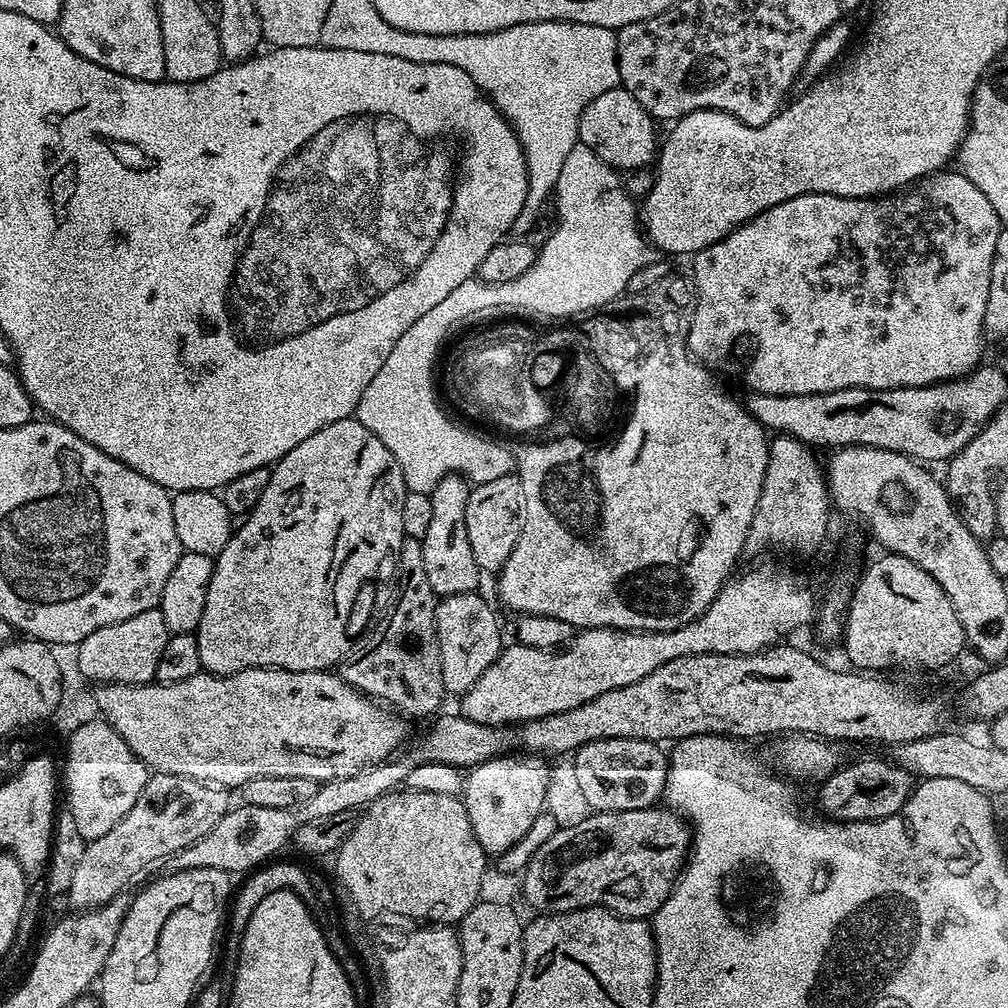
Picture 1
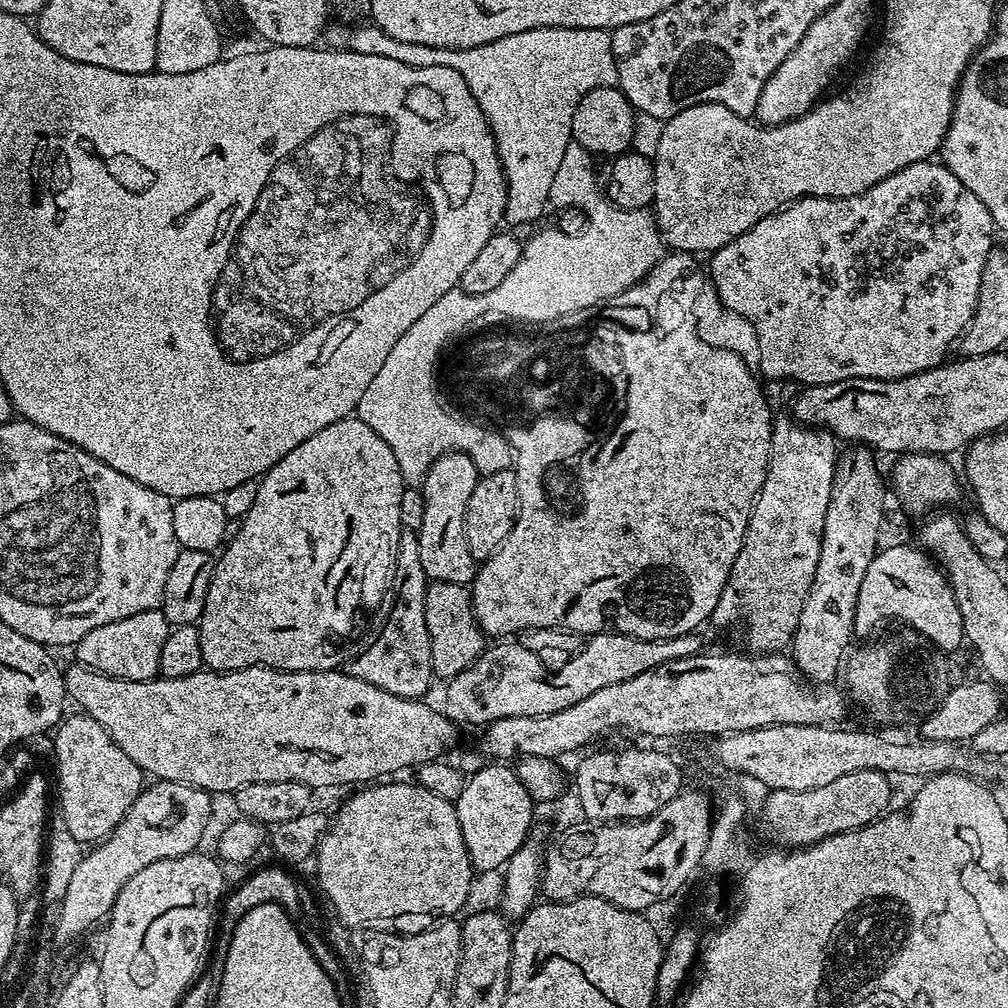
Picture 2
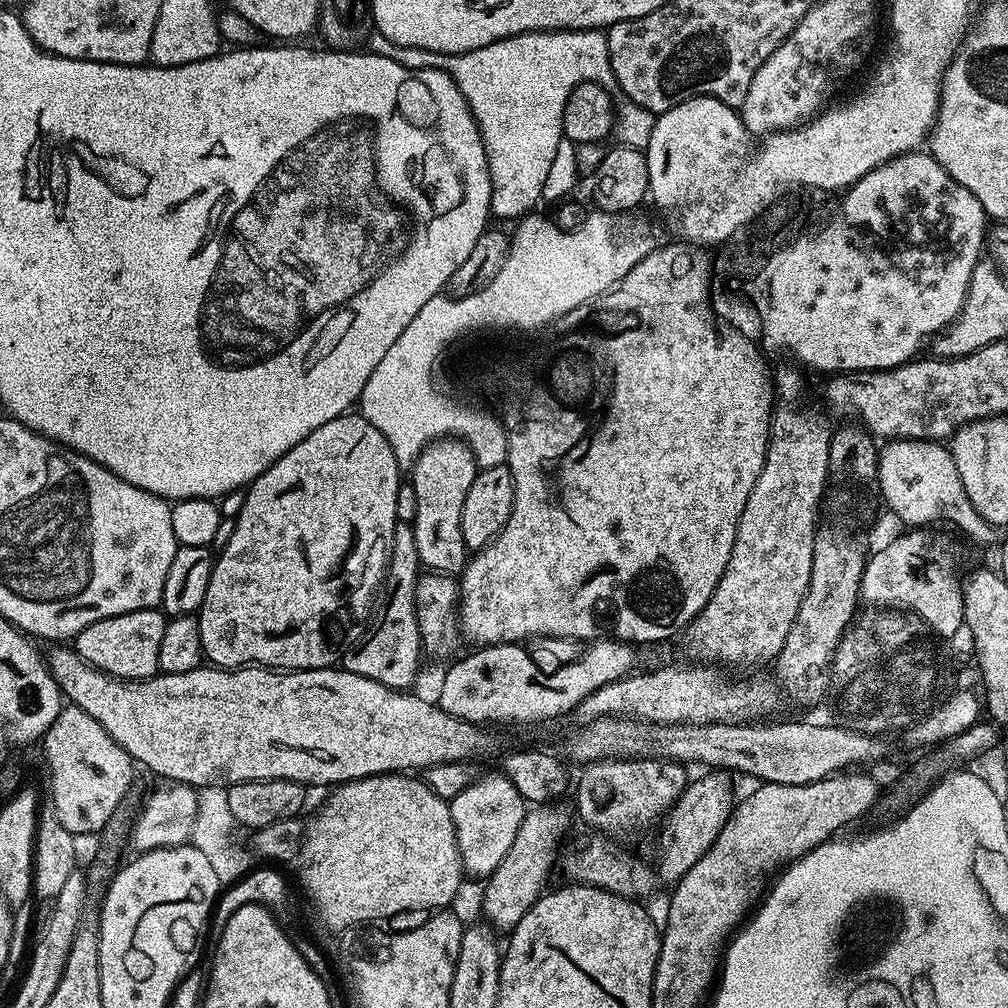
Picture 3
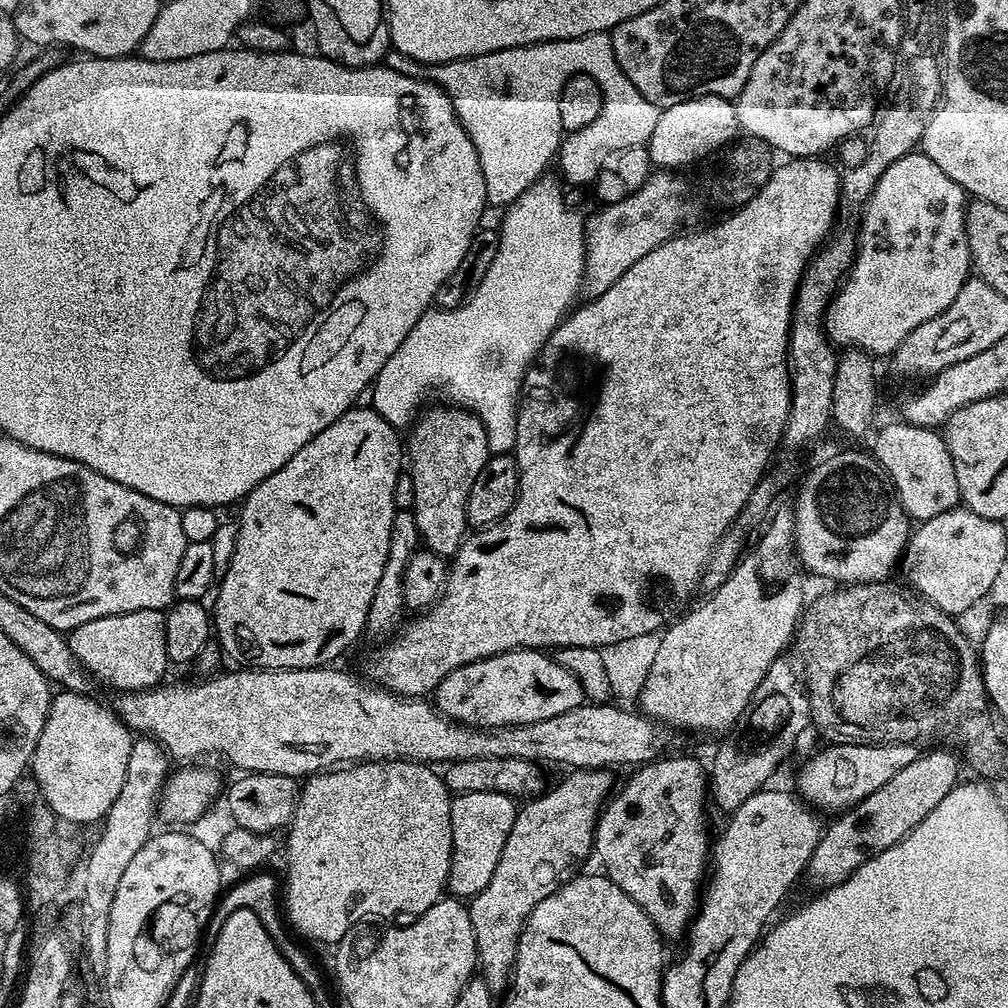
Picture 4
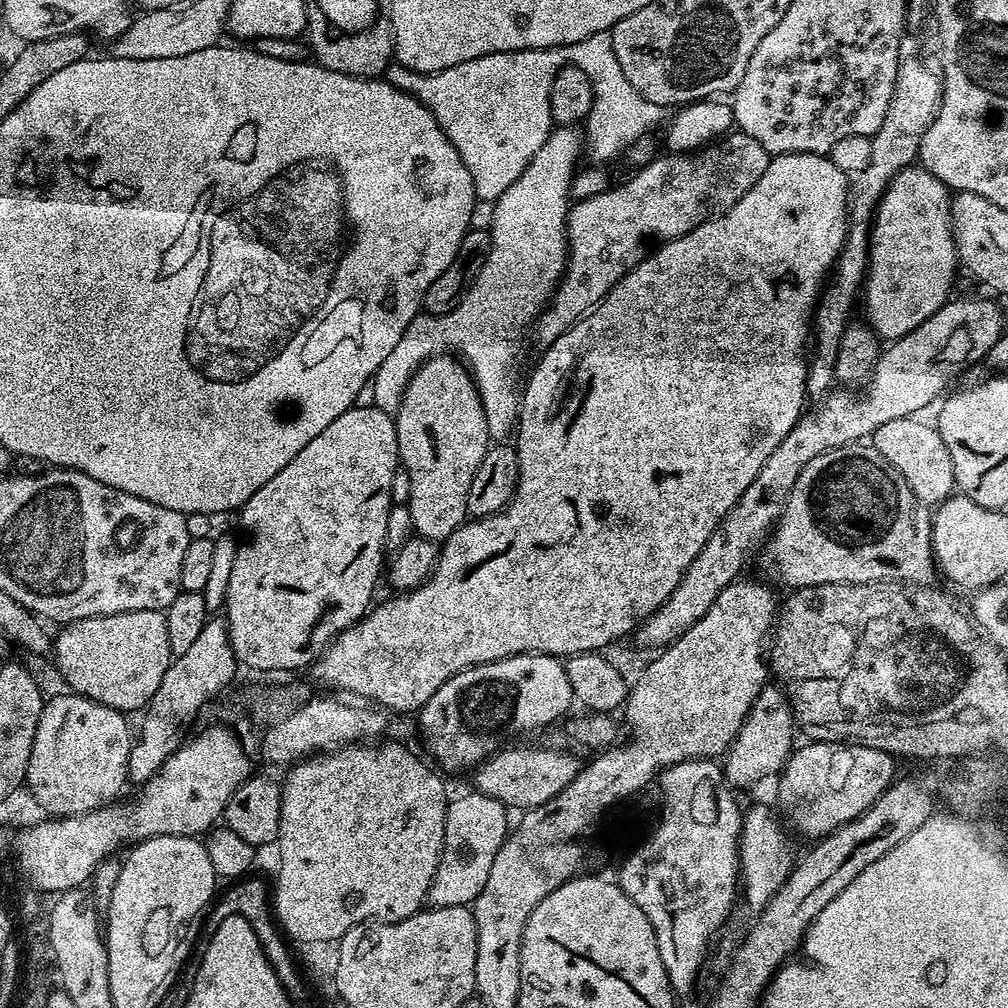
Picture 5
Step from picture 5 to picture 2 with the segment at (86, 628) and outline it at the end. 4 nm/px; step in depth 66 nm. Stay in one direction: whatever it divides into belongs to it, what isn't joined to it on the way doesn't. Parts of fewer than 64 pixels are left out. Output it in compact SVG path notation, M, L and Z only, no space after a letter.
M163 611L139 612L130 618L110 622L90 630L75 645L75 659L95 672L123 680L151 680L159 673L162 658L162 642L166 642L170 625Z

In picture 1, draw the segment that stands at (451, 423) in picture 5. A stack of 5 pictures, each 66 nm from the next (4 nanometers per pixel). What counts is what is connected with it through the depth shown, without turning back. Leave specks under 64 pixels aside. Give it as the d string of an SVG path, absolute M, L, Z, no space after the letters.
M453 474L441 478L430 493L433 513L420 545L426 578L430 578L430 586L436 591L437 597L475 592L481 587L482 569L478 562L474 562L474 550L470 550L470 542L466 538L466 502L469 491L469 481Z

